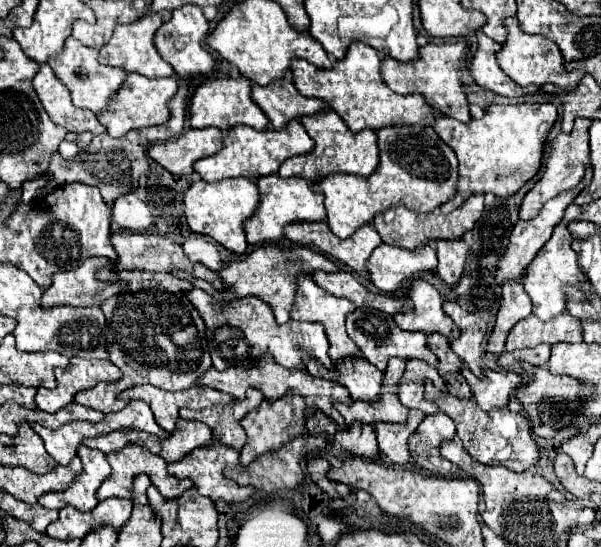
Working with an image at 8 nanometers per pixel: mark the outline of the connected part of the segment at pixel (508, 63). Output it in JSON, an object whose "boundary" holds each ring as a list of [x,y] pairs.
{"boundary":[[[507,18],[507,30],[509,30],[507,44],[501,48],[499,58],[497,58],[497,64],[519,86],[555,84],[559,88],[573,88],[573,84],[577,84],[577,80],[581,80],[583,72],[567,72],[565,70],[565,60],[563,60],[557,44],[553,44],[547,38],[537,38],[537,36],[525,34],[519,28],[517,18]]]}

